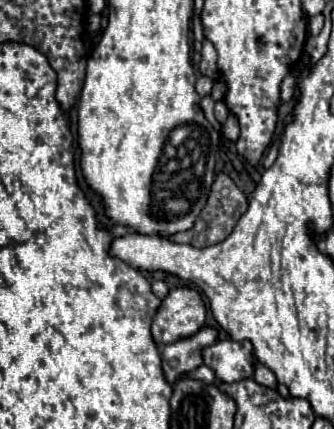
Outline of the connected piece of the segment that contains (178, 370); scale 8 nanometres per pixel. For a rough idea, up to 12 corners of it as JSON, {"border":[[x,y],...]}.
{"border":[[217,328],[163,348],[163,372],[169,382],[203,364],[203,348],[215,344]]}

